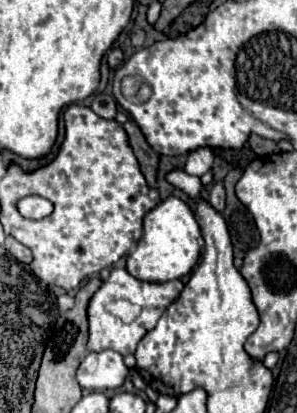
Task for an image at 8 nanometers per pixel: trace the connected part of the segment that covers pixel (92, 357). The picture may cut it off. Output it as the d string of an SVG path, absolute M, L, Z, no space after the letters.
M115 350L91 352L77 370L77 382L85 390L119 388L129 370L123 364L123 356Z

